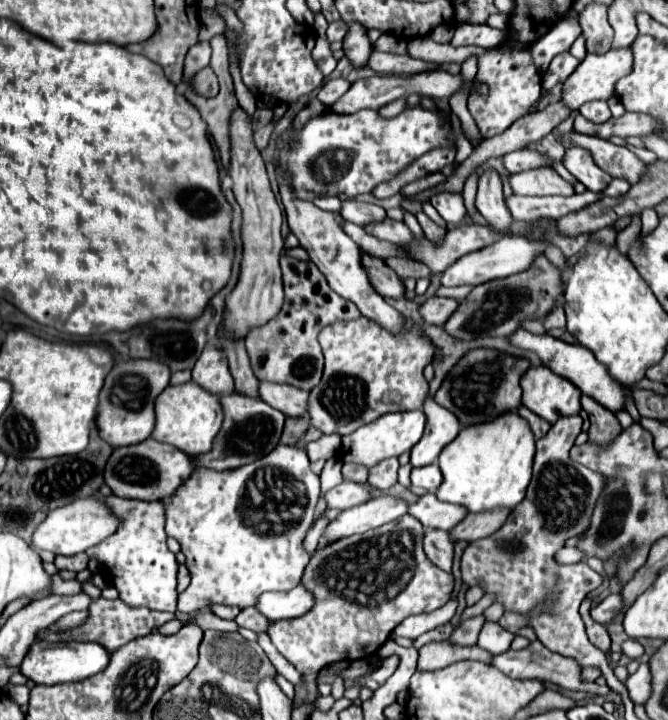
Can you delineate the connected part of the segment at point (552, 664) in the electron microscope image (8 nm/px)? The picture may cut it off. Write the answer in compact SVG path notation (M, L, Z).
M532 641L526 649L520 649L520 651L504 651L500 655L494 655L492 657L492 665L496 669L500 669L502 673L506 673L508 677L512 679L540 679L540 681L548 681L548 683L556 683L560 687L566 687L566 689L572 689L572 691L592 691L592 693L598 695L607 695L607 685L601 686L596 683L582 683L580 681L580 665L570 659L570 657L564 657L564 655L558 655L554 651L548 651L540 641Z

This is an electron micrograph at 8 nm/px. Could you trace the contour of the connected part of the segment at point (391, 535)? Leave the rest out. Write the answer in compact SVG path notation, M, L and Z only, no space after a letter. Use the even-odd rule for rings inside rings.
M402 515L374 531L316 549L300 581L306 591L312 591L316 605L302 617L272 621L268 635L274 647L302 675L316 675L330 663L376 655L402 619L442 607L450 597L454 577L424 555L422 535L422 523Z

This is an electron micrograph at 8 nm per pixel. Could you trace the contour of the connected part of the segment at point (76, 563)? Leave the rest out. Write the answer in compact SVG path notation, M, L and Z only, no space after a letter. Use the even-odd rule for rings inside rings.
M84 553L72 555L72 557L56 557L54 565L56 565L58 569L68 569L68 571L78 573L78 571L82 571L82 569L88 567L88 557L86 557Z

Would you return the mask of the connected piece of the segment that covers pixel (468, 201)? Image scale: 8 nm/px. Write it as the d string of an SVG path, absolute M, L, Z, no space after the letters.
M472 173L464 185L464 191L462 191L462 197L464 197L464 205L468 209L468 215L472 217L474 211L476 211L476 205L474 205L474 199L476 199L476 183L478 183L478 177L476 173Z

